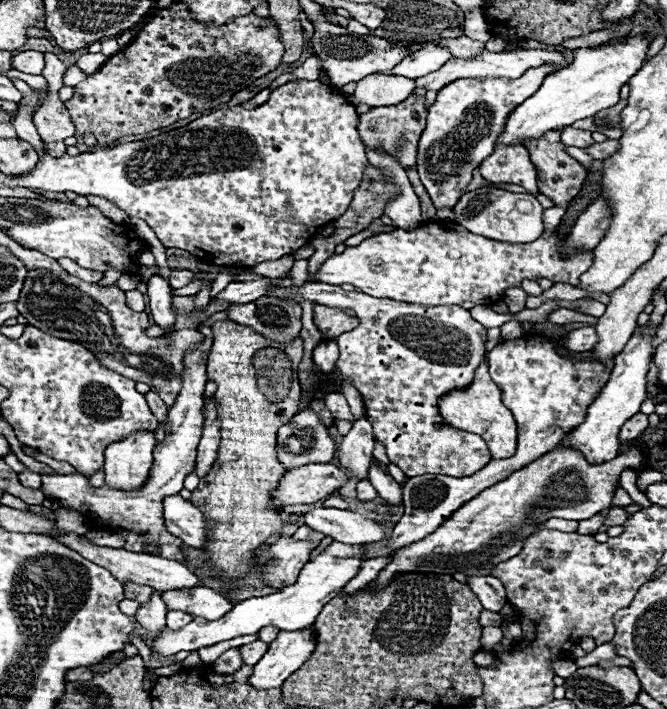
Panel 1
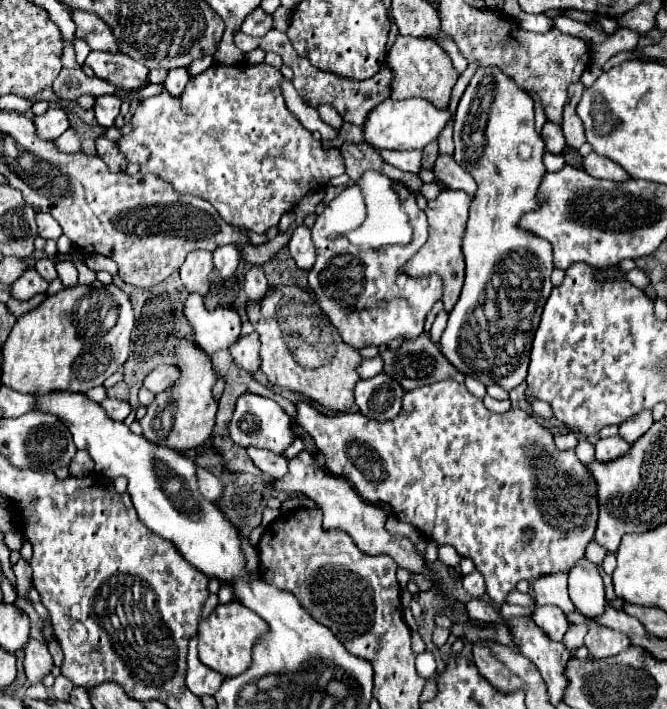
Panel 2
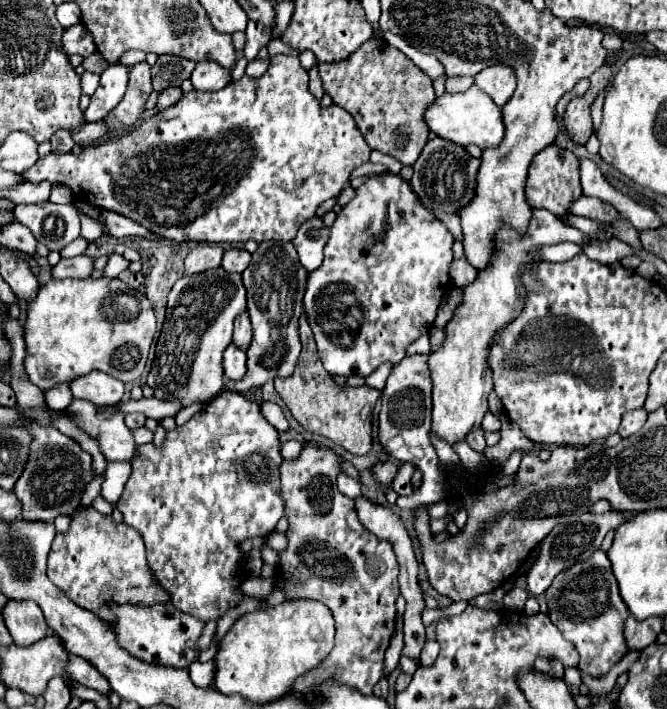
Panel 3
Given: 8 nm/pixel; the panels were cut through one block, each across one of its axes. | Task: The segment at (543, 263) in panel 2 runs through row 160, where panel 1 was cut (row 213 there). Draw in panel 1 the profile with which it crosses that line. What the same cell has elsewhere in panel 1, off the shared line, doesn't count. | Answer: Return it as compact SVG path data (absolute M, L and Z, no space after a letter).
M480 188L474 192L466 192L458 200L454 212L456 212L456 222L462 224L466 230L492 240L526 244L526 242L534 242L544 232L544 222L542 222L544 208L532 194L516 194L498 188Z

